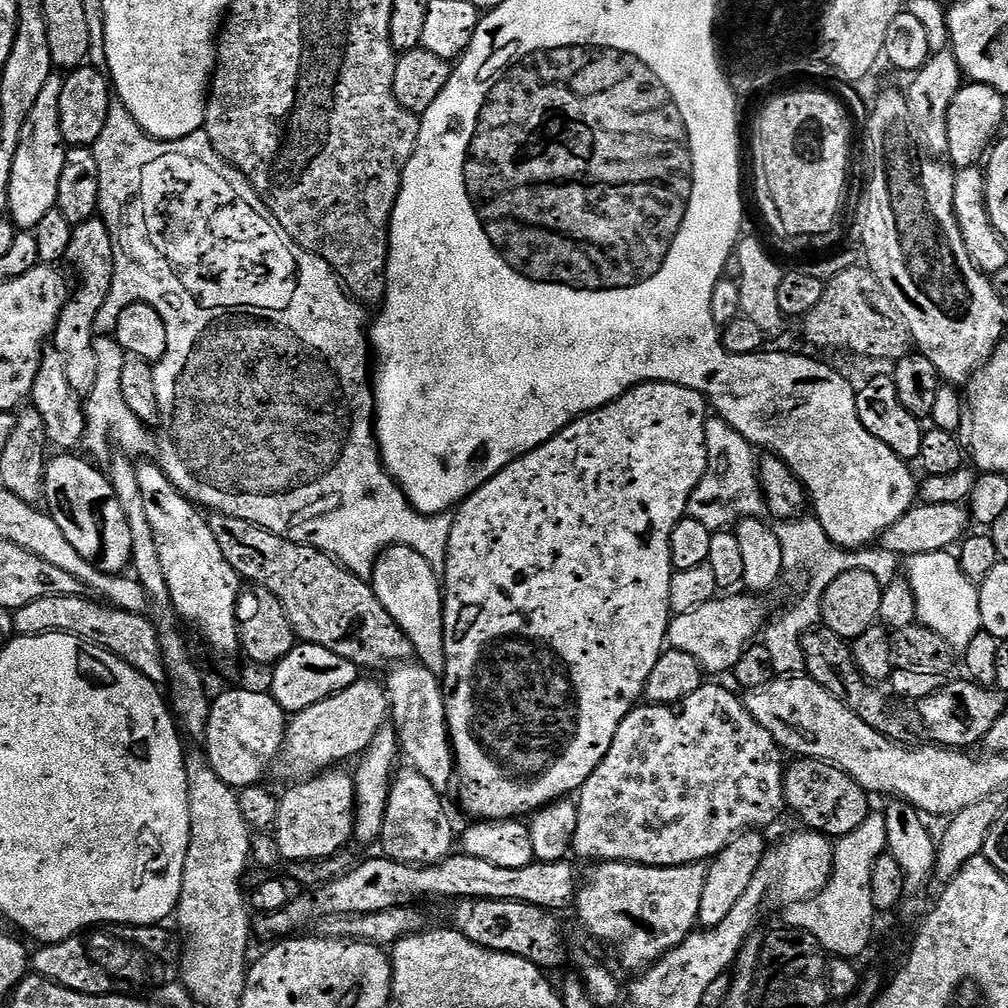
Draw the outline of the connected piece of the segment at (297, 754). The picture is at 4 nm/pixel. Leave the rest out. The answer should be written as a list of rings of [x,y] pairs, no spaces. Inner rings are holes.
[[[357,678],[346,690],[326,698],[322,702],[314,702],[306,710],[295,713],[288,721],[288,730],[284,733],[284,747],[282,749],[282,764],[292,772],[308,772],[304,774],[320,773],[331,769],[339,760],[359,758],[365,750],[374,742],[374,734],[382,730],[390,720],[390,705],[388,703],[388,690],[383,683],[376,680],[364,680]]]

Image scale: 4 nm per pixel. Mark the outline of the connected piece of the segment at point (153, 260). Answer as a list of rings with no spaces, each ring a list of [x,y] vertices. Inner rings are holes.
[[[114,102],[110,106],[110,114],[106,114],[106,126],[102,130],[102,134],[98,137],[98,142],[91,147],[94,158],[98,158],[98,186],[100,187],[100,207],[98,209],[98,216],[99,219],[103,220],[106,228],[110,230],[110,238],[114,242],[114,262],[116,265],[114,266],[114,278],[112,279],[112,285],[110,286],[110,294],[106,298],[106,302],[102,302],[102,310],[98,310],[98,318],[94,318],[94,332],[97,335],[96,341],[94,342],[94,354],[98,354],[98,382],[94,382],[94,390],[87,393],[86,396],[86,415],[88,417],[88,426],[84,431],[83,447],[85,449],[88,448],[89,453],[87,452],[87,455],[96,462],[101,462],[100,460],[104,459],[104,461],[107,461],[110,456],[110,451],[108,452],[108,439],[110,439],[111,436],[113,436],[113,438],[116,439],[122,447],[124,447],[121,449],[123,449],[125,453],[137,454],[136,452],[140,452],[144,448],[144,439],[147,438],[149,429],[146,427],[146,425],[144,425],[144,423],[142,423],[142,421],[138,419],[137,416],[130,414],[130,406],[126,406],[126,402],[122,398],[122,362],[124,361],[126,353],[124,349],[120,347],[118,341],[112,337],[112,335],[115,333],[116,327],[118,326],[118,318],[122,318],[122,310],[126,310],[129,308],[129,306],[134,306],[135,304],[149,304],[158,310],[158,314],[162,314],[162,322],[166,322],[166,338],[168,339],[166,342],[166,354],[162,354],[162,358],[155,361],[154,364],[154,387],[158,389],[158,402],[160,403],[161,409],[168,411],[169,408],[169,410],[172,411],[172,448],[166,449],[165,452],[158,457],[158,463],[161,470],[163,470],[170,478],[170,482],[174,482],[174,486],[183,494],[183,496],[188,497],[193,504],[199,506],[201,509],[211,510],[212,512],[220,512],[223,514],[223,516],[246,518],[246,522],[254,522],[258,526],[262,526],[266,530],[270,530],[282,538],[293,540],[299,544],[308,544],[311,546],[311,548],[319,548],[320,551],[326,552],[330,556],[335,556],[336,559],[348,569],[348,571],[353,572],[353,574],[355,574],[358,578],[362,578],[366,581],[371,581],[372,567],[376,565],[376,559],[380,557],[380,554],[385,552],[387,548],[396,547],[397,544],[404,544],[407,546],[407,548],[413,548],[418,554],[422,554],[422,558],[426,558],[428,565],[431,566],[431,568],[434,569],[437,574],[443,573],[444,567],[446,566],[446,554],[448,553],[448,543],[450,542],[450,530],[452,529],[453,513],[440,512],[436,516],[424,516],[423,513],[417,512],[416,509],[412,507],[412,503],[408,501],[408,498],[404,493],[404,489],[397,484],[395,477],[392,476],[392,473],[389,472],[382,463],[382,459],[380,457],[380,445],[377,443],[376,437],[376,393],[374,391],[374,372],[370,367],[370,332],[366,327],[366,320],[364,324],[365,309],[361,307],[361,305],[357,303],[357,301],[353,299],[351,295],[349,295],[344,285],[341,284],[340,280],[336,277],[336,273],[333,272],[332,267],[320,256],[313,256],[312,253],[307,252],[307,250],[305,250],[302,246],[298,246],[298,242],[294,242],[294,238],[290,238],[290,234],[286,234],[286,230],[282,230],[282,226],[279,224],[276,234],[270,230],[270,232],[266,232],[266,234],[264,234],[264,240],[262,240],[262,242],[260,242],[260,240],[256,240],[256,242],[254,242],[254,246],[252,246],[252,248],[254,248],[254,252],[252,252],[252,254],[250,254],[250,252],[242,252],[242,254],[238,254],[238,256],[230,256],[230,266],[232,266],[230,270],[232,270],[232,272],[236,272],[236,274],[224,274],[224,276],[218,276],[218,278],[214,276],[214,292],[204,292],[204,302],[199,302],[199,304],[197,304],[194,299],[196,292],[192,293],[191,295],[190,292],[192,288],[186,290],[188,284],[182,286],[184,276],[192,276],[192,260],[180,260],[180,244],[192,244],[192,242],[190,242],[190,240],[188,240],[188,238],[182,234],[182,240],[176,240],[176,248],[174,248],[174,250],[163,251],[159,245],[155,244],[154,242],[149,242],[148,236],[144,236],[144,217],[146,217],[149,212],[147,212],[147,210],[144,208],[144,200],[136,200],[136,172],[143,172],[144,170],[148,169],[154,164],[155,160],[172,160],[173,170],[175,168],[179,168],[180,164],[188,164],[190,165],[191,169],[196,171],[206,170],[207,168],[217,168],[217,166],[222,162],[220,155],[214,150],[214,146],[208,140],[207,134],[202,130],[195,132],[194,134],[190,134],[186,138],[182,138],[182,141],[184,141],[184,144],[178,144],[175,140],[152,139],[147,132],[142,130],[142,126],[138,126],[138,122],[134,118],[134,114],[130,114],[130,110],[126,110],[126,106],[124,104]]]

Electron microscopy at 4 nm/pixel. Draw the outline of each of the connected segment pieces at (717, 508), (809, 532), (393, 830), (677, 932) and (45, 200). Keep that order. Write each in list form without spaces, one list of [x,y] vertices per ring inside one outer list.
[[[709,418],[706,422],[706,450],[706,474],[702,474],[702,482],[698,482],[688,500],[687,515],[713,530],[724,530],[742,520],[759,517],[766,505],[760,490],[758,452],[743,431],[725,420]]]
[[[815,518],[804,519],[790,520],[781,523],[776,528],[778,538],[782,542],[782,562],[785,569],[805,568],[809,572],[808,585],[805,586],[800,601],[781,620],[773,619],[762,633],[762,643],[766,646],[766,650],[770,650],[770,658],[774,662],[774,670],[777,676],[790,676],[805,671],[802,638],[821,623],[820,607],[822,606],[822,598],[825,590],[830,586],[830,582],[834,582],[834,578],[838,578],[842,573],[855,568],[880,570],[883,564],[888,568],[896,568],[899,564],[901,567],[902,564],[901,557],[891,554],[883,556],[879,551],[877,551],[878,553],[872,552],[876,550],[845,550],[838,548],[832,543],[832,539],[826,534],[826,530]]]
[[[404,766],[392,781],[390,798],[386,806],[384,833],[379,843],[384,844],[383,855],[400,864],[438,864],[447,856],[453,855],[452,820],[444,809],[442,793],[430,786],[430,778],[422,778],[417,768]]]
[[[605,860],[583,873],[574,897],[574,909],[596,940],[616,951],[620,964],[632,974],[651,968],[698,928],[698,905],[706,887],[708,864],[646,866]]]
[[[54,74],[50,78],[46,78],[46,86],[42,86],[42,90],[34,102],[34,107],[30,109],[30,114],[26,117],[26,126],[22,126],[18,154],[14,154],[14,166],[10,172],[10,202],[8,203],[10,219],[20,230],[34,230],[38,226],[38,222],[42,222],[43,216],[50,214],[50,210],[56,207],[58,182],[62,178],[62,170],[66,166],[66,154],[68,153],[60,129],[60,103],[62,102],[63,85],[63,75]]]

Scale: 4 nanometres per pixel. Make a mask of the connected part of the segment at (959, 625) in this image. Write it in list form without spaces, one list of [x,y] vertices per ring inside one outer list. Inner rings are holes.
[[[945,550],[934,554],[914,554],[907,557],[906,568],[907,564],[906,579],[914,590],[917,621],[936,634],[942,634],[942,638],[946,638],[954,650],[964,650],[970,646],[975,635],[982,630],[980,590],[970,578],[966,578],[966,574],[962,574],[959,559],[951,551]]]

